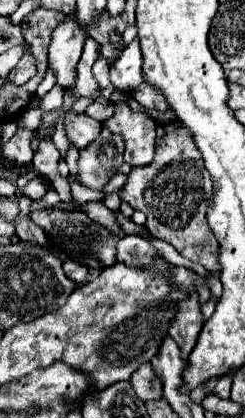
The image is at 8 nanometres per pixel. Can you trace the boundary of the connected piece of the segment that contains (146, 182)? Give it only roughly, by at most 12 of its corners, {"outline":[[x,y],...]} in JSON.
{"outline":[[186,125],[156,127],[154,161],[120,199],[180,255],[220,271],[212,177]]}

